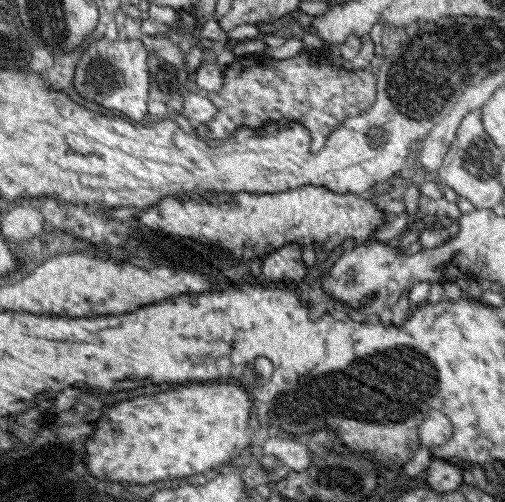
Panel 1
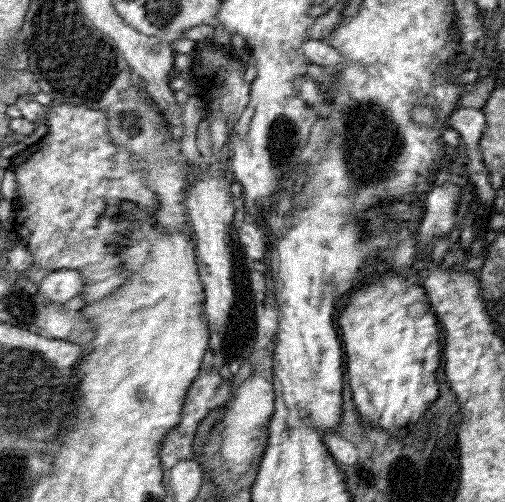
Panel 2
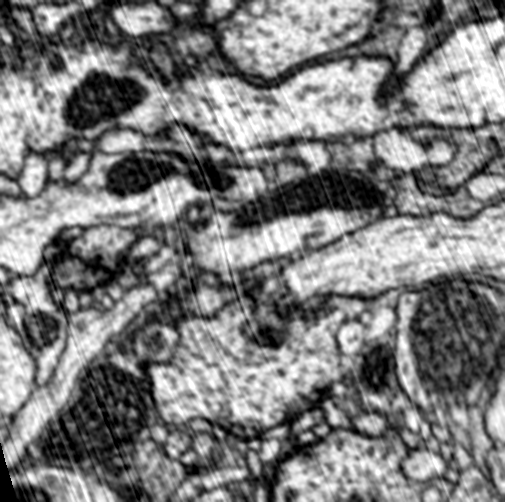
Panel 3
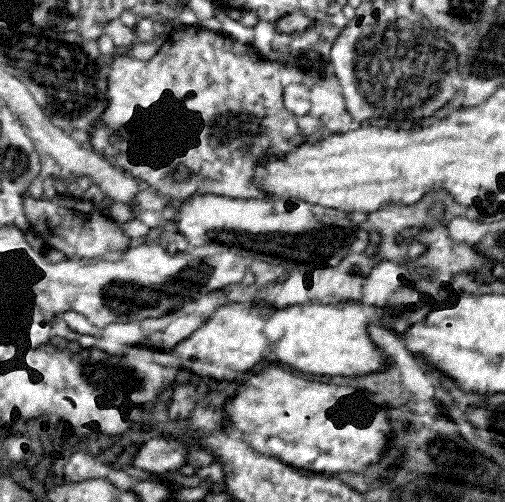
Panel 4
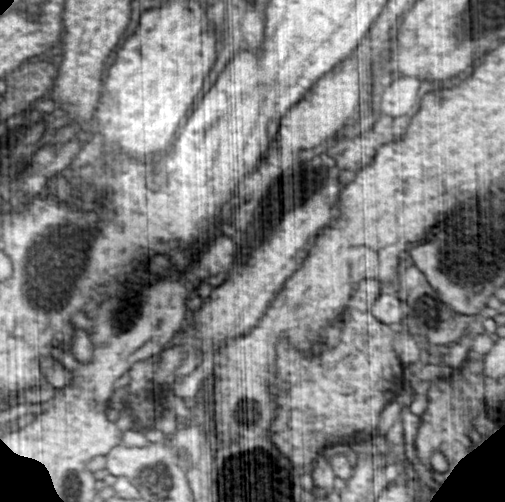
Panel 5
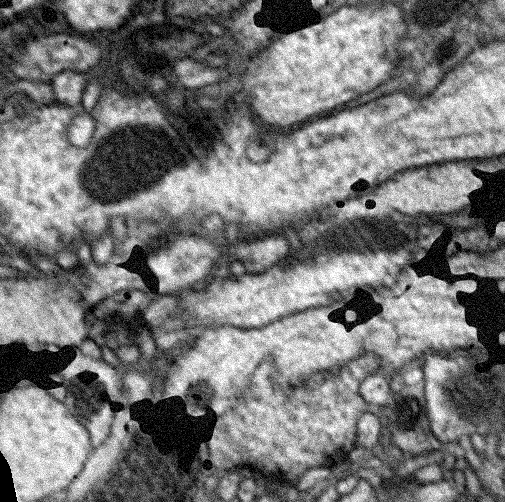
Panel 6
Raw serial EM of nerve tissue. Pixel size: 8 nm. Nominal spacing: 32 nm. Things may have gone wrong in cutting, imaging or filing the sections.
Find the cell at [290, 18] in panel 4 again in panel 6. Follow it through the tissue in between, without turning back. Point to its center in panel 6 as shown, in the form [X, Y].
[403, 471]

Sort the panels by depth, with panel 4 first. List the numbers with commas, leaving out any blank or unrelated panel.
4, 3, 2, 5, 6, 1

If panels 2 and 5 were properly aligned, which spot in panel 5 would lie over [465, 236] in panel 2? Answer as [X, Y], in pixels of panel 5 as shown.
[33, 136]

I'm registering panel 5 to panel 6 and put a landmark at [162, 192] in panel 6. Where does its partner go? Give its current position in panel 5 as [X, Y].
[100, 269]

